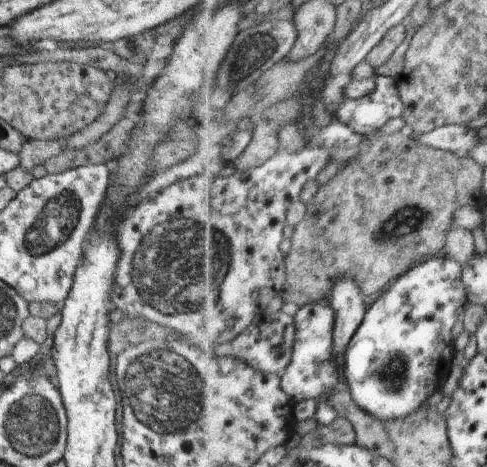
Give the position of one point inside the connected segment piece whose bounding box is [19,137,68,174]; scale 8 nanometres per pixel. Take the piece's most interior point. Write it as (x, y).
(32, 153)

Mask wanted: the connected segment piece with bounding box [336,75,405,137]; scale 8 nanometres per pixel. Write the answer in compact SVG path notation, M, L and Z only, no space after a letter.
M378 75L377 76L377 89L368 96L361 99L348 99L339 110L339 120L346 123L350 128L361 135L366 137L369 134L375 133L376 131L382 131L382 128L394 120L394 118L402 117L405 111L405 104L401 97L401 92L398 86L398 82L395 78Z

